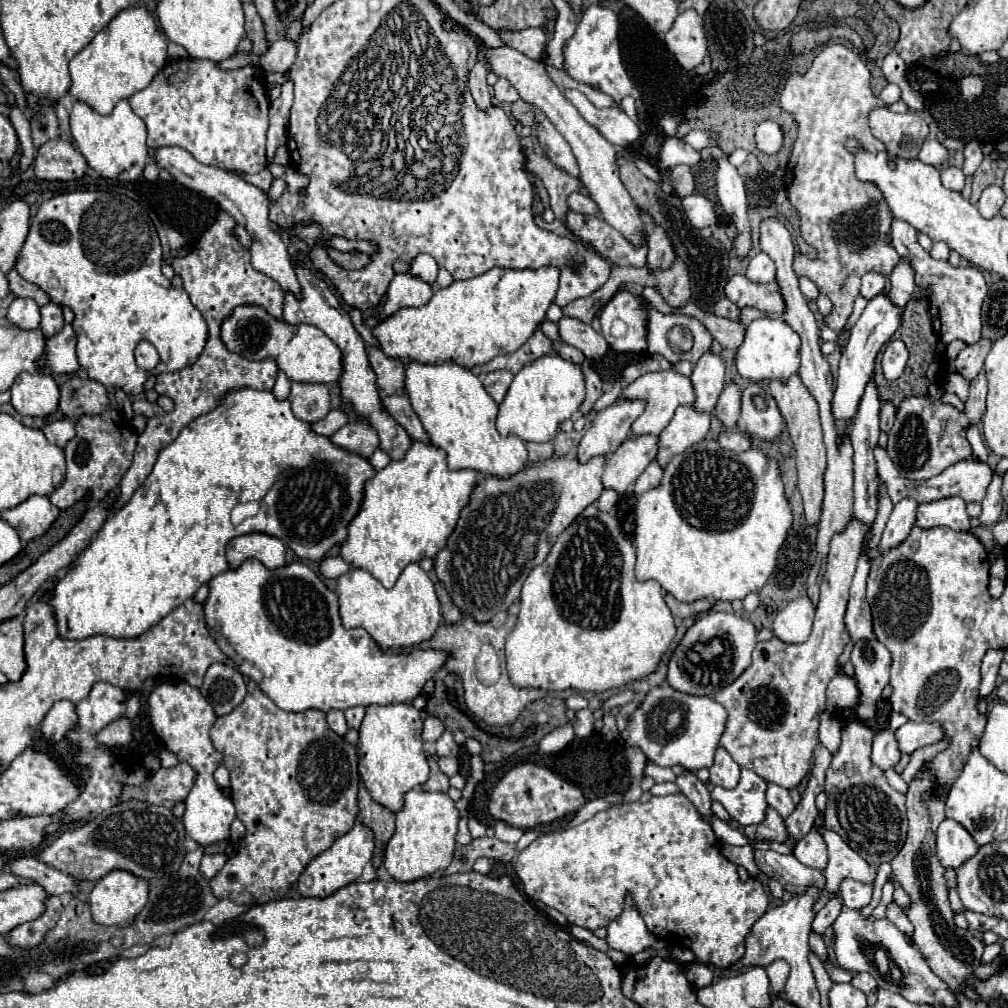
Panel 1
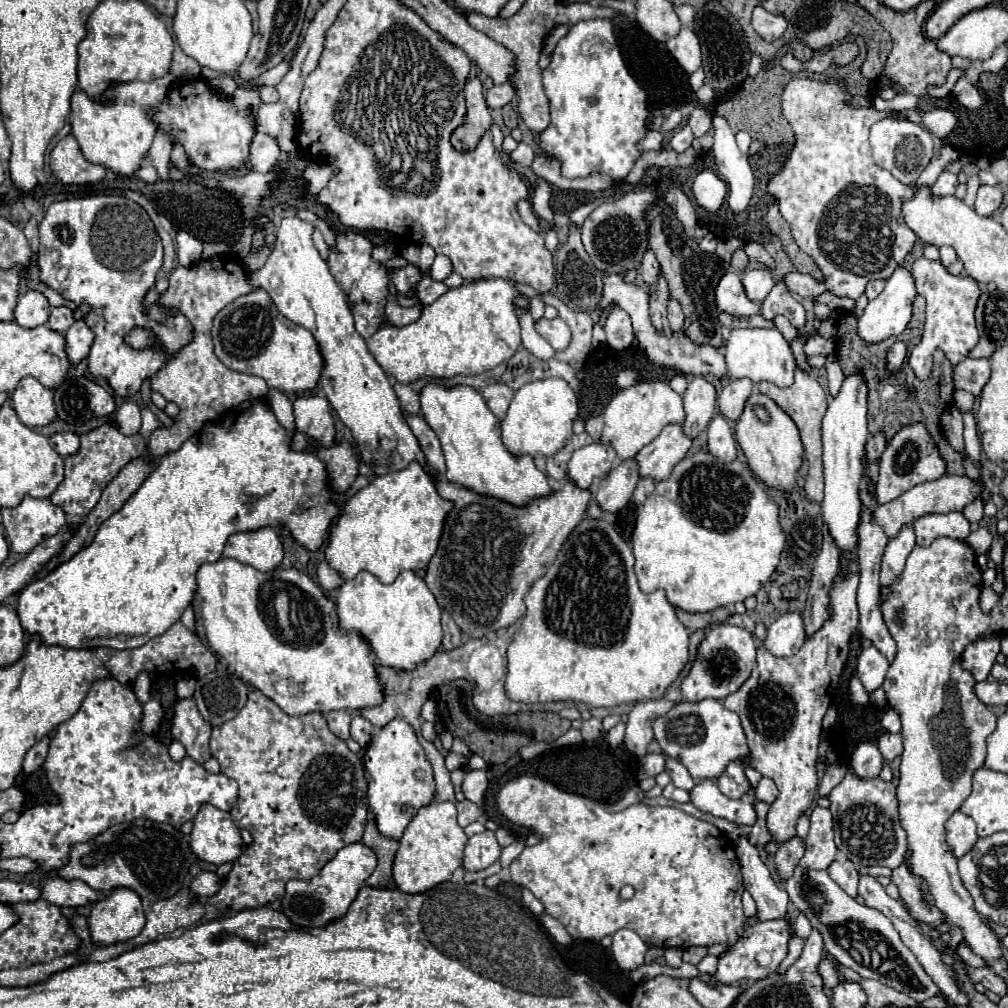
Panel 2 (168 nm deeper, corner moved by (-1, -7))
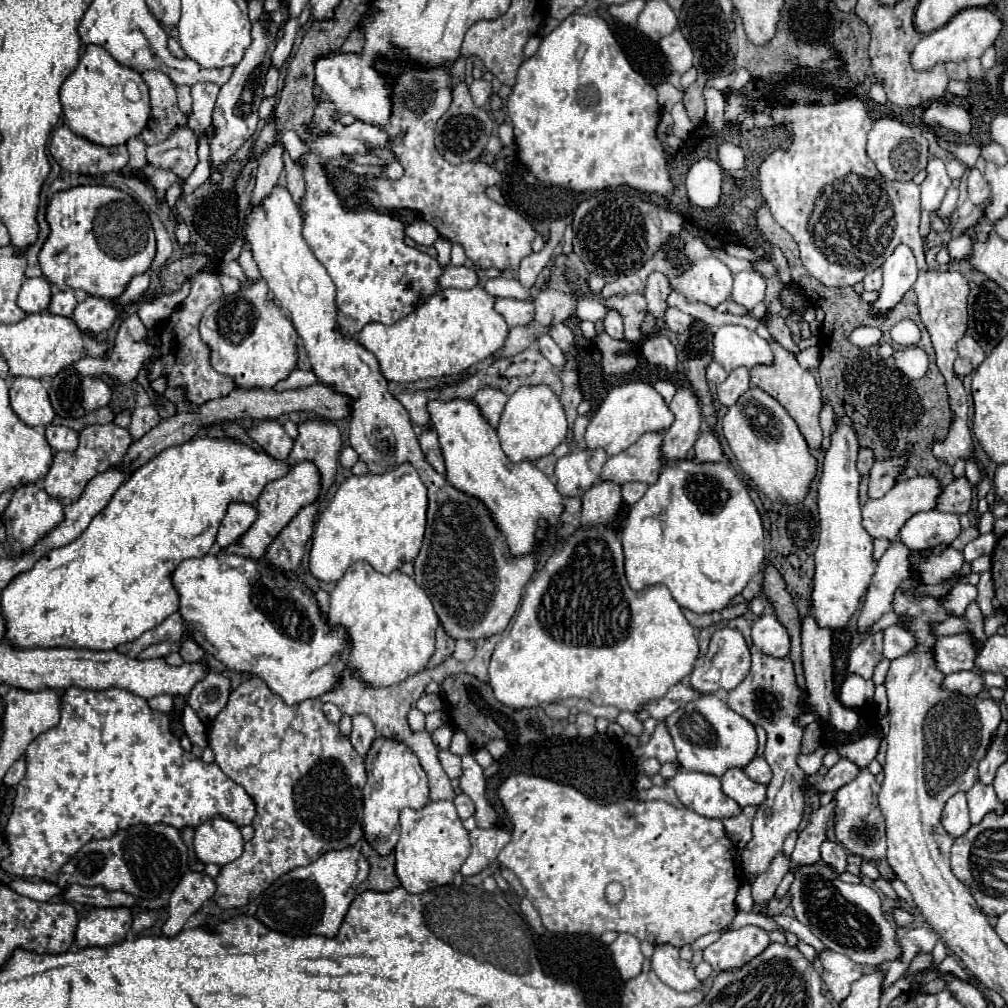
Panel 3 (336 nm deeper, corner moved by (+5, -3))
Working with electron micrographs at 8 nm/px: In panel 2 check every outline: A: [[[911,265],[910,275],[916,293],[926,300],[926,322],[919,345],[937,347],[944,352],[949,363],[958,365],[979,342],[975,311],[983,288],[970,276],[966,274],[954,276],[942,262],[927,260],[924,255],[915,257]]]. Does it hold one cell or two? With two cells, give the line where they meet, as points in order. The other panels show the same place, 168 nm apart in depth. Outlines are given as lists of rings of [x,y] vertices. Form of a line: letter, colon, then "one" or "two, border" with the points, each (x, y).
A: one

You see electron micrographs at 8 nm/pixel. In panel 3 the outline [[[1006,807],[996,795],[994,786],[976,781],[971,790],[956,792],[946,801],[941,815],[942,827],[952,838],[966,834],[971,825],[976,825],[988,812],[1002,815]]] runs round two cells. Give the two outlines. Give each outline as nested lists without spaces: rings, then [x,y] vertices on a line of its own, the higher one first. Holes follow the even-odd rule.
[[[976,781],[972,789],[967,791],[966,796],[971,825],[976,825],[982,821],[988,812],[1002,815],[1006,811],[1007,806],[999,800],[992,785],[985,785]]]
[[[956,792],[946,801],[941,815],[942,827],[952,838],[966,834],[971,828],[967,792]]]

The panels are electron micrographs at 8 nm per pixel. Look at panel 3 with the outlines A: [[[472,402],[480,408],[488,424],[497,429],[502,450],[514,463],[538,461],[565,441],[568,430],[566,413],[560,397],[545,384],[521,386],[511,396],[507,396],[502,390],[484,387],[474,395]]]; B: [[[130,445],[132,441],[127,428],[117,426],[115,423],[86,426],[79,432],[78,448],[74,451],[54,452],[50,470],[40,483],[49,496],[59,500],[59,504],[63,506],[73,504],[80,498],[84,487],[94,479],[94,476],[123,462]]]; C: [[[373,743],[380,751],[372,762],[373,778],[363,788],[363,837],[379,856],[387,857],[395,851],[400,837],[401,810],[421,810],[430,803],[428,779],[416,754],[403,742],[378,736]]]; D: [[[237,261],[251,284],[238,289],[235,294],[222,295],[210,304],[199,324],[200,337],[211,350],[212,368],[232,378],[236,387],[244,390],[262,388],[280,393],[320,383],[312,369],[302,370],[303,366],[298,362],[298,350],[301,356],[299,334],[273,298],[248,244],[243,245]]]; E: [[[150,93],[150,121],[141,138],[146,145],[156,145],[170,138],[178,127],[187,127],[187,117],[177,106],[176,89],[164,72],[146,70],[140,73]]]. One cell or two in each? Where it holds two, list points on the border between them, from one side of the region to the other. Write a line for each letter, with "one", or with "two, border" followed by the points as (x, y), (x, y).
A: two, border (509, 396), (499, 417), (497, 428)
B: one
C: one
D: two, border (300, 365), (284, 379), (280, 379), (273, 388)
E: one

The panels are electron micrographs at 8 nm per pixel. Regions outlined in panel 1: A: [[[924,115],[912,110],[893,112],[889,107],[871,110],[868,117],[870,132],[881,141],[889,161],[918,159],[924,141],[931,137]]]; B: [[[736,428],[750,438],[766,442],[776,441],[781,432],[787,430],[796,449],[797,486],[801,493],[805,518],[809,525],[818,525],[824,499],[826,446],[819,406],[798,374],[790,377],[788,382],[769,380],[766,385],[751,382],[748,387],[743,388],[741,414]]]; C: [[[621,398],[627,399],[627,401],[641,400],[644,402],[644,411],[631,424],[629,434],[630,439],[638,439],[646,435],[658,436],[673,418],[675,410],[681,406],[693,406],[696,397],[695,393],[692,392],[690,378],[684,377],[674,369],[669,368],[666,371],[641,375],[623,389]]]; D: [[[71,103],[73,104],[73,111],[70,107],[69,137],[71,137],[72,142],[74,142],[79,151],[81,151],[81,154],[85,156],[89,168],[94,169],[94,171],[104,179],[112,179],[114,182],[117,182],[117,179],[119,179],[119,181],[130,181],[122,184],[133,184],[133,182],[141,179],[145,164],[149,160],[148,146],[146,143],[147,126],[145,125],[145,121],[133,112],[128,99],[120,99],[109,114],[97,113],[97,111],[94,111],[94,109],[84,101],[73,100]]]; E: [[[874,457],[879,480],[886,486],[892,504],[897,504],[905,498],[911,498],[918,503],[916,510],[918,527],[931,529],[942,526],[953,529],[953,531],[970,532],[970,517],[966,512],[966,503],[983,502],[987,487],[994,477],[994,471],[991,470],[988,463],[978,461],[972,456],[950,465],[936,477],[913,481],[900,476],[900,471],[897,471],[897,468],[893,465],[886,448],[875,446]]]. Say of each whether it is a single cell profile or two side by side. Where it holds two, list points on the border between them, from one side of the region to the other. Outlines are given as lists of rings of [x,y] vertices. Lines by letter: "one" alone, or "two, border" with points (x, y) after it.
A: one
B: two, border (766, 384), (769, 394), (774, 399), (782, 415), (785, 429)
C: one
D: one
E: two, border (918, 504), (954, 495), (957, 495), (965, 504)

